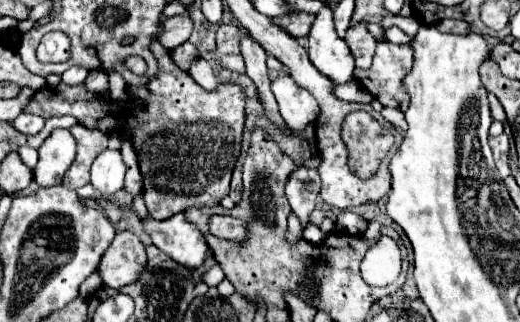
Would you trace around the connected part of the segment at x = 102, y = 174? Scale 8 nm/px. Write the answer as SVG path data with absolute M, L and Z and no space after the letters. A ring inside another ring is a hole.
M104 150L92 164L92 184L104 196L110 196L124 186L124 174L126 164L120 150Z

